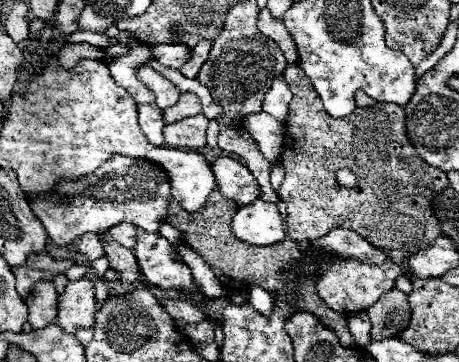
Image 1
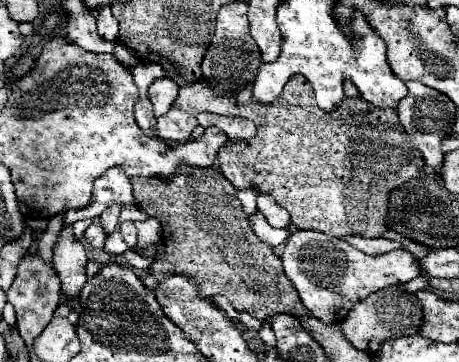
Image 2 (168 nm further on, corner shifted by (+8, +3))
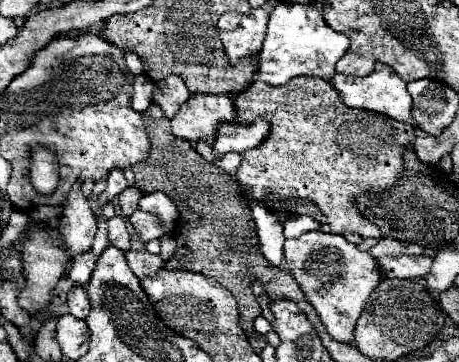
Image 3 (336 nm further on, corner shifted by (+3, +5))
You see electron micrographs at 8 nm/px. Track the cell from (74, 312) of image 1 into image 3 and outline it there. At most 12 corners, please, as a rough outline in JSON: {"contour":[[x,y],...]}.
{"contour":[[81,182],[65,200],[61,228],[67,254],[91,248],[97,222]]}

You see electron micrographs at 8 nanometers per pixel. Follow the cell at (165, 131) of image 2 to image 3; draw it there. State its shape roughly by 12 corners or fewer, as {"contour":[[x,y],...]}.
{"contour":[[193,94],[171,118],[177,138],[213,146],[235,120],[225,94]]}

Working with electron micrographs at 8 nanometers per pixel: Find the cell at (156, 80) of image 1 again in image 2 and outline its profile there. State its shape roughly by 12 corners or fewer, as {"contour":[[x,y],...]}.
{"contour":[[172,78],[150,84],[148,96],[154,114],[170,110],[180,86]]}

